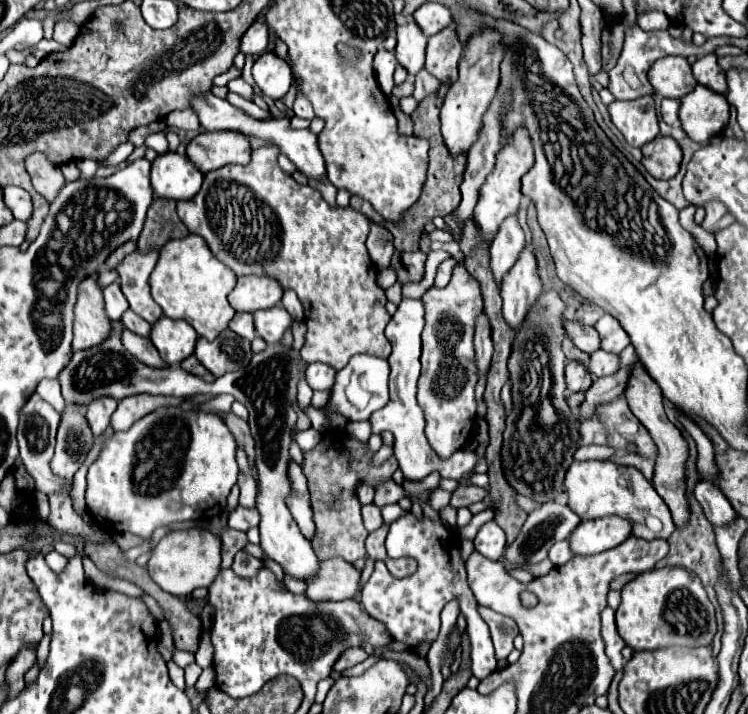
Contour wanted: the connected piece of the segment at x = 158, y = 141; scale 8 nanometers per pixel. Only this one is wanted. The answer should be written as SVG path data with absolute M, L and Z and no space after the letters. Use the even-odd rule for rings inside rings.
M158 132L154 133L154 135L150 135L150 137L146 139L146 145L148 145L148 148L158 151L158 153L166 153L166 151L168 151L168 141L166 141L165 132Z

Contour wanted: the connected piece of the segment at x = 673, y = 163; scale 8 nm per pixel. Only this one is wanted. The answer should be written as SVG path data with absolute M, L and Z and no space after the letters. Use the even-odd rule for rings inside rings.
M658 135L642 147L642 165L656 179L672 179L682 163L682 149L672 137Z

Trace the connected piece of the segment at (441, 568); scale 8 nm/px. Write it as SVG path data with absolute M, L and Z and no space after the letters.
M412 513L396 519L390 525L386 535L386 553L388 557L412 557L418 561L418 571L410 577L396 579L386 569L384 561L374 561L374 571L370 579L362 587L362 605L364 609L382 621L396 641L404 641L410 649L416 647L420 641L434 641L440 633L440 611L442 607L452 601L460 599L460 611L466 617L466 632L471 645L471 671L474 677L484 679L488 673L496 669L494 647L490 639L488 625L478 613L476 599L466 583L466 569L460 559L458 543L460 541L454 531L448 531L440 521L432 523L430 519L422 517L418 521Z

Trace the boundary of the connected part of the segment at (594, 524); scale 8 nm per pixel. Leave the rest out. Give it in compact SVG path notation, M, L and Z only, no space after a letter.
M600 517L582 521L570 537L574 555L594 555L620 545L632 533L630 521L624 517Z

